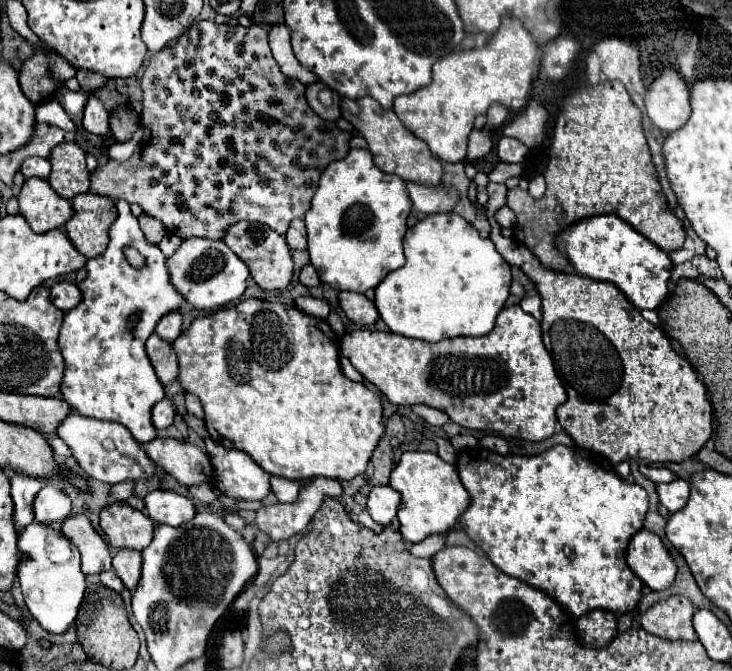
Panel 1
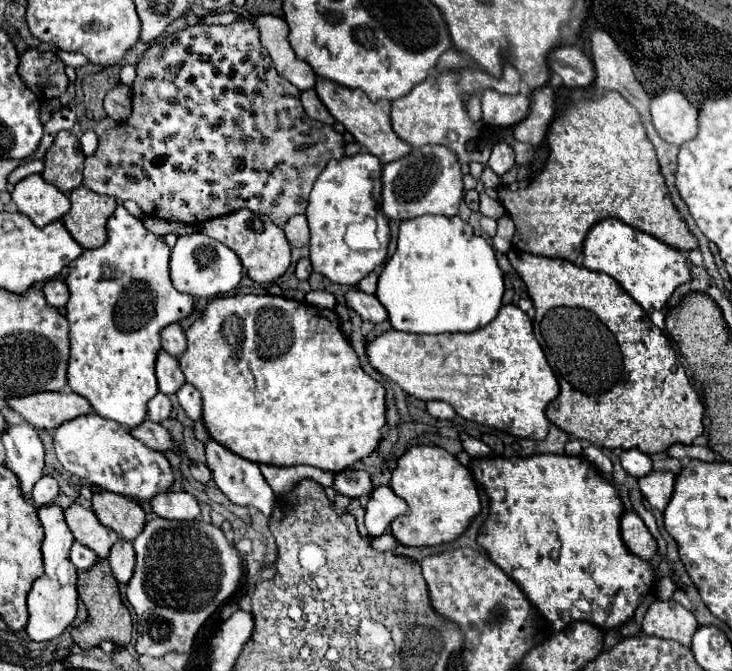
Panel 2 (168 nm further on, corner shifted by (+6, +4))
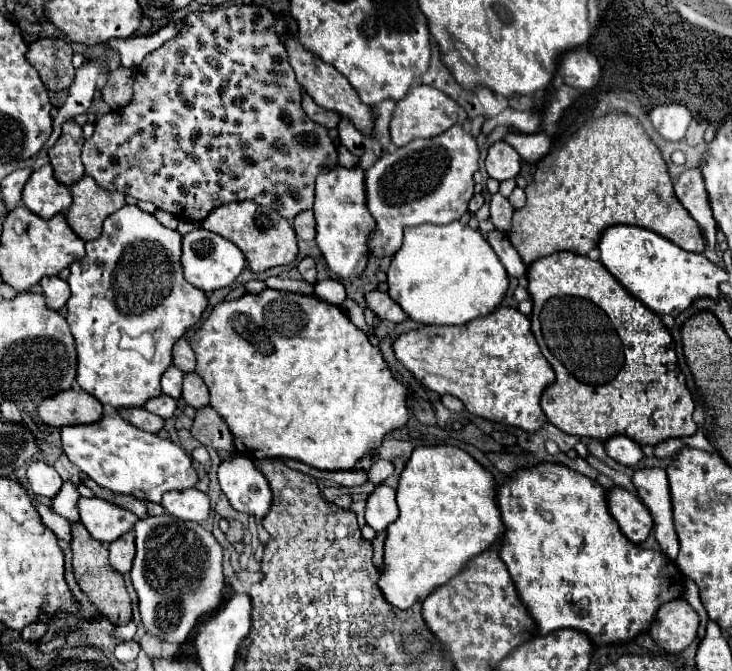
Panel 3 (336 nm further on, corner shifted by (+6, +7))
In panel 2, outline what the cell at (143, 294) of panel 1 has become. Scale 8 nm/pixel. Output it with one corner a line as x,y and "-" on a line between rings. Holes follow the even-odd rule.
119,204
107,220
107,242
101,248
83,250
83,254
71,262
71,272
65,278
71,292
71,298
65,306
71,340
67,384
75,394
87,398
99,416
115,420
129,430
145,420
147,402
159,392
155,378
155,356
161,348
161,328
171,322
179,322
193,310
193,296
177,292
171,284
169,254
171,250
163,238
147,232
143,222
131,216

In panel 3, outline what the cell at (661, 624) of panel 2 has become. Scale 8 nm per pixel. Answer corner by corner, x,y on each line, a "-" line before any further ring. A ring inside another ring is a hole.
685,599
665,603
657,617
649,635
661,649
667,651
669,647
671,653
681,653
693,643
699,629
699,615

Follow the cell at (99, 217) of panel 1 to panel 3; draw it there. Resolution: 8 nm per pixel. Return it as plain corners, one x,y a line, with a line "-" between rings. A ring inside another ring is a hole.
87,175
69,189
73,195
73,203
67,211
67,221
83,241
97,239
101,235
103,221
125,205
123,193
101,189

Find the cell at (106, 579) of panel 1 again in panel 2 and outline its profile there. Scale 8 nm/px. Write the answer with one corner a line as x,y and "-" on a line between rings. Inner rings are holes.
75,542
71,548
71,562
77,566
77,570
85,572
85,570
91,570
99,562
99,558
95,556
95,552
91,552
89,548
83,548

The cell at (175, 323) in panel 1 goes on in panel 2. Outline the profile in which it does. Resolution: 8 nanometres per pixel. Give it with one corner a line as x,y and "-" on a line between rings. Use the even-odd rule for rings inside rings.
175,322
175,324
169,324
167,328
163,328
161,332
161,346
171,354
171,356
181,356
183,350
187,348
187,340
185,340
185,334
183,334
183,328

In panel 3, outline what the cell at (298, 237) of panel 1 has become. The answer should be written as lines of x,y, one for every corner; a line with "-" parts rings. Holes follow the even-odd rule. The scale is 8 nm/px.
303,211
293,219
293,227
297,233
297,239
311,241
315,239
315,217
313,211

